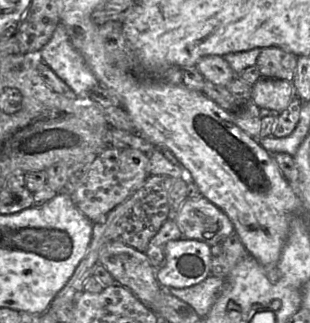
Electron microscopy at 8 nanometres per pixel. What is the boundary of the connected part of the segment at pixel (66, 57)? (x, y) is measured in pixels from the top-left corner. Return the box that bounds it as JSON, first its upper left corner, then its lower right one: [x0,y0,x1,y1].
[38,23,102,98]

